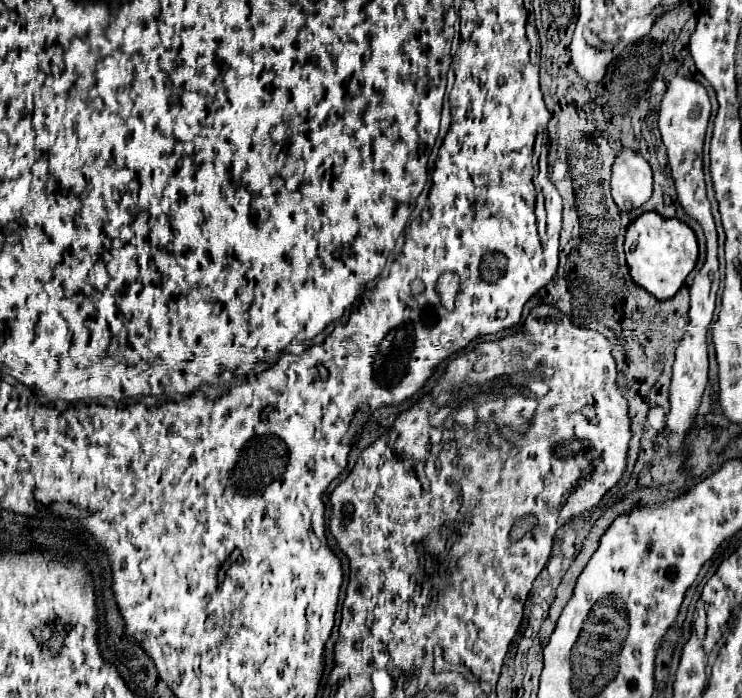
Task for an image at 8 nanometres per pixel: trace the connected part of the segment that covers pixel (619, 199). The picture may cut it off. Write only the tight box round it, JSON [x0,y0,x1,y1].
[612,150,652,210]

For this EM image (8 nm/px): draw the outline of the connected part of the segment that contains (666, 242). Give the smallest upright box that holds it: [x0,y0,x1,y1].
[624,212,698,300]

